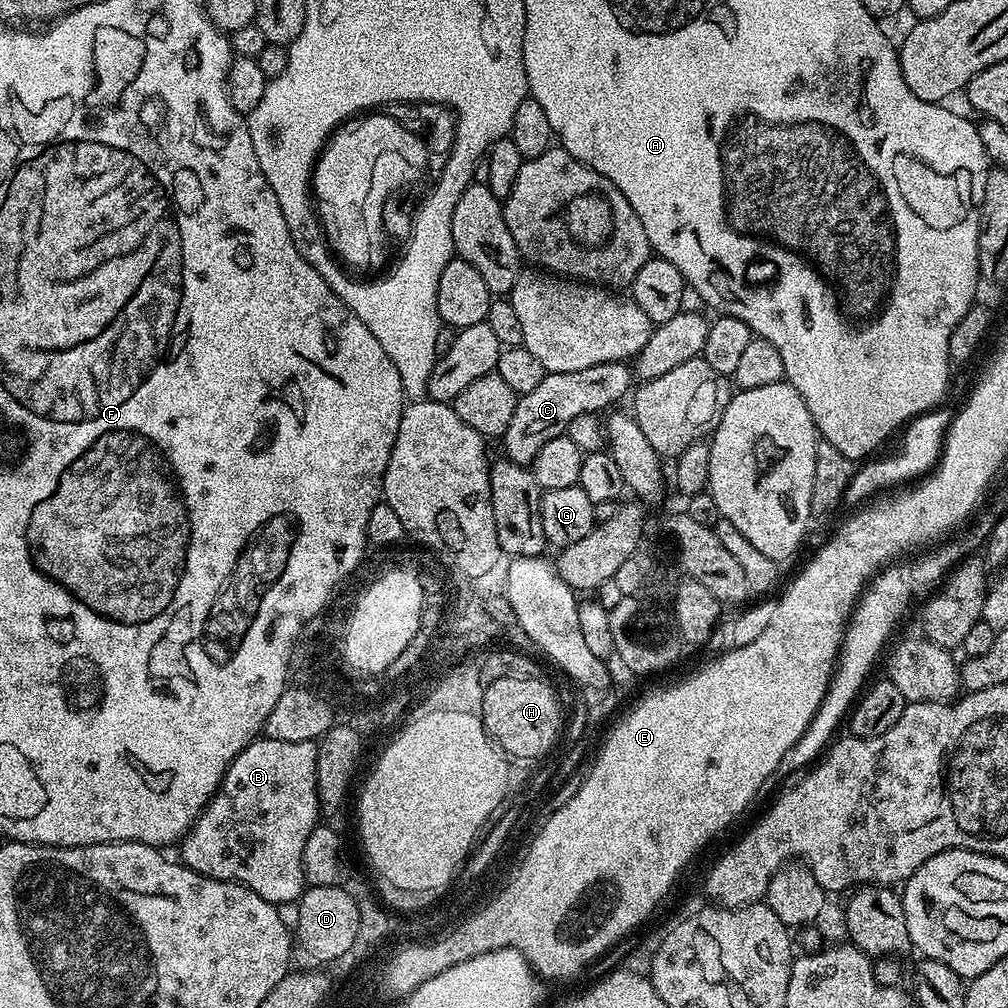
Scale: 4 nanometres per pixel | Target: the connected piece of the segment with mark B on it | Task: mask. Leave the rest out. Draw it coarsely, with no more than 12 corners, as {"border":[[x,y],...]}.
{"border":[[257,738],[179,845],[277,906],[306,887],[315,740]]}

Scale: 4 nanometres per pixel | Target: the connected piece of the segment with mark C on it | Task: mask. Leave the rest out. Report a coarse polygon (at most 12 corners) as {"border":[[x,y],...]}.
{"border":[[623,360],[545,374],[517,399],[502,437],[531,465],[578,414],[599,414],[633,388]]}

